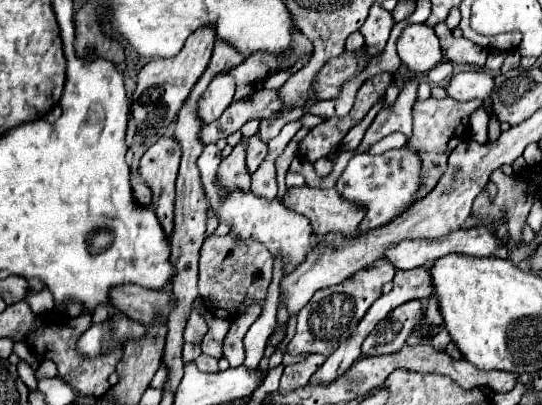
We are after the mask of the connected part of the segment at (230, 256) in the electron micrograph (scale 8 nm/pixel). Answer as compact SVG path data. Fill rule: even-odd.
M209 235L201 247L201 259L199 259L199 295L205 303L205 307L217 317L217 319L229 319L241 315L251 303L263 303L267 295L267 287L271 283L271 267L273 267L273 257L259 245L257 241L251 241L247 245L245 241L235 241L231 235Z

